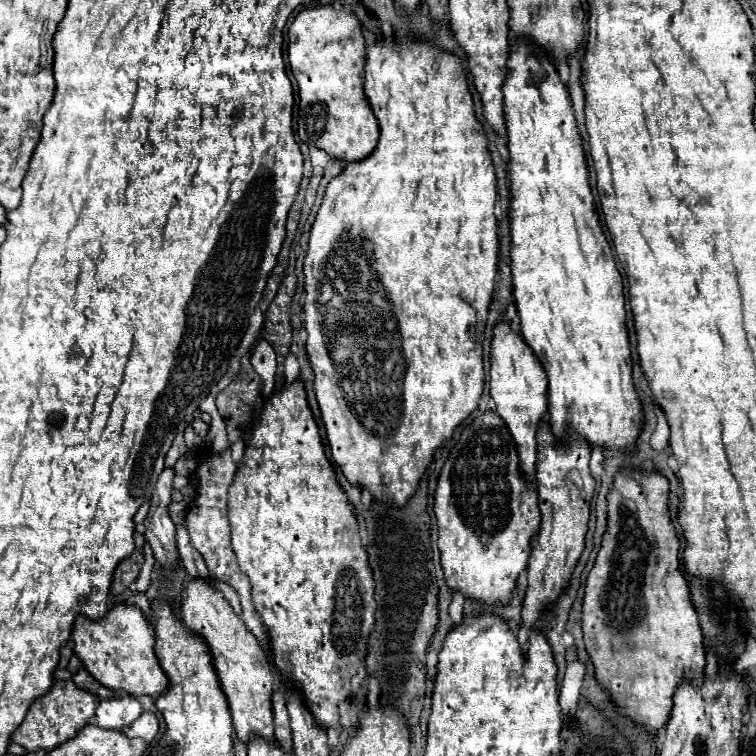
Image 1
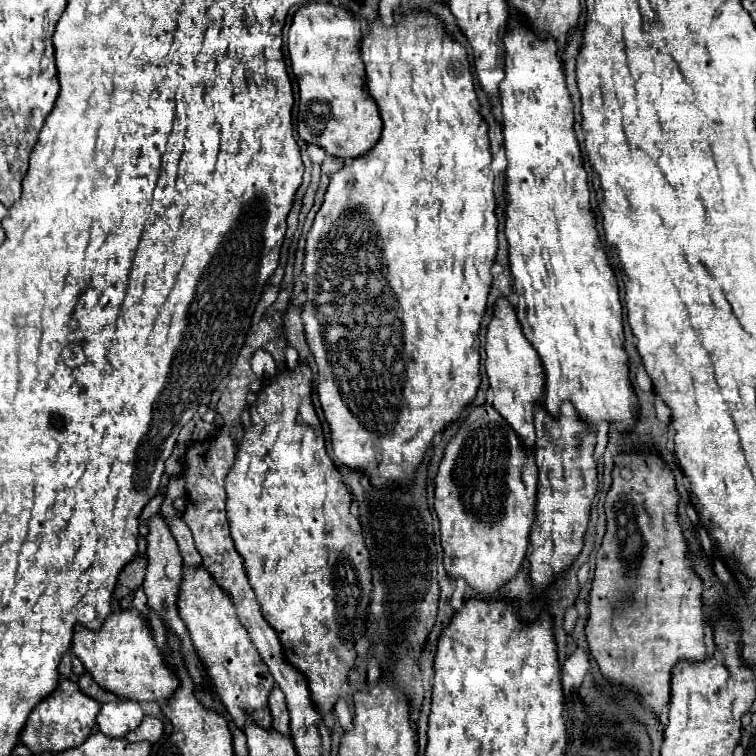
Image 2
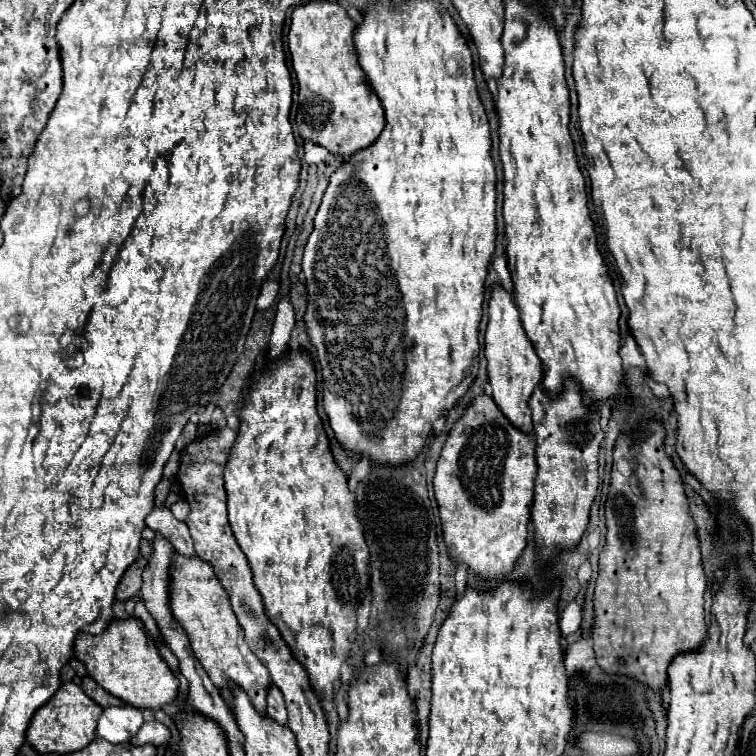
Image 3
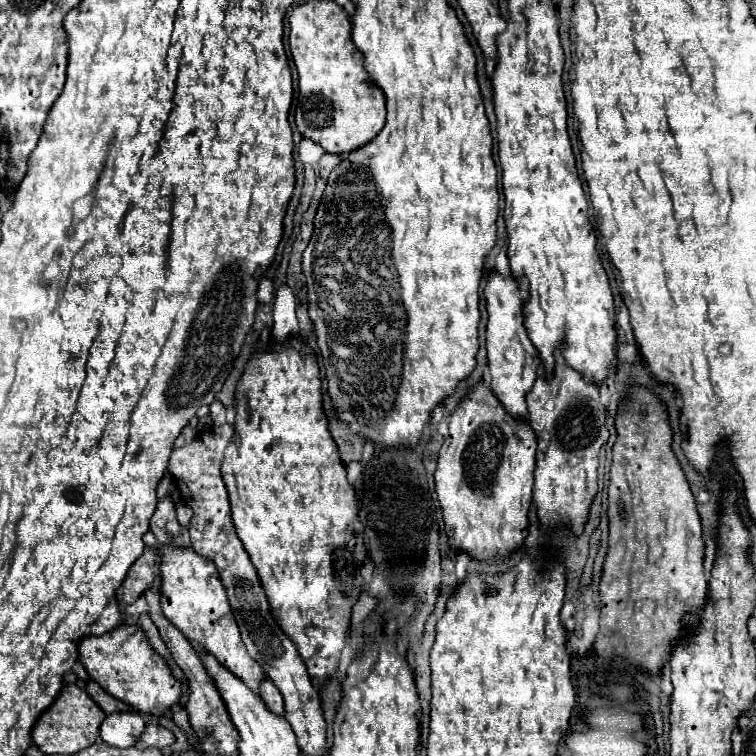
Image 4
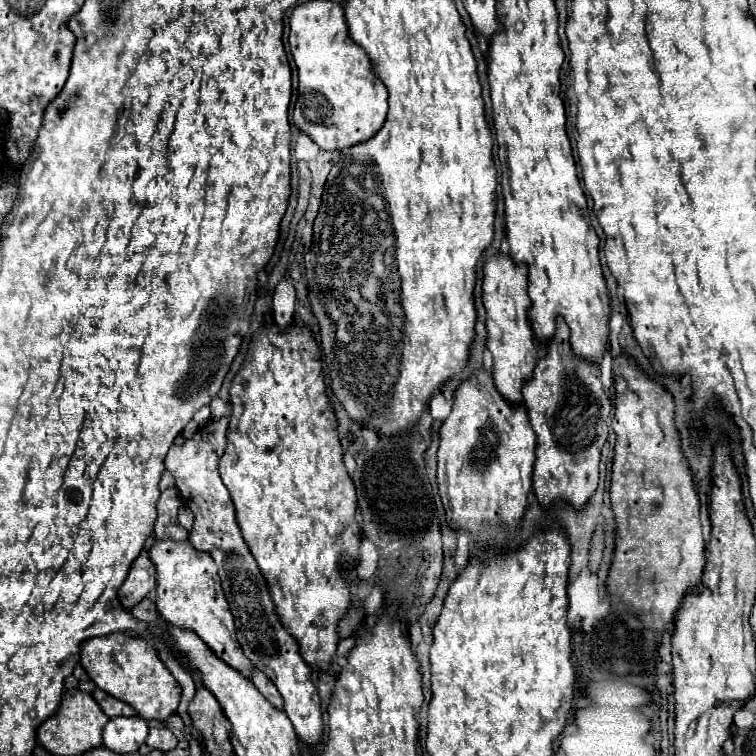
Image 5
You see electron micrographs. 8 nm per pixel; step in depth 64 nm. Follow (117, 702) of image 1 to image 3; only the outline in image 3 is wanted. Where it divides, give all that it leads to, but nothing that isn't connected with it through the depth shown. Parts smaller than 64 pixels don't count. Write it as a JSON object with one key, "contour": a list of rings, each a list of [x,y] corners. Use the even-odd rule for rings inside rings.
{"contour":[[[108,706],[98,720],[98,736],[112,744],[128,742],[144,724],[142,710],[134,706]]]}

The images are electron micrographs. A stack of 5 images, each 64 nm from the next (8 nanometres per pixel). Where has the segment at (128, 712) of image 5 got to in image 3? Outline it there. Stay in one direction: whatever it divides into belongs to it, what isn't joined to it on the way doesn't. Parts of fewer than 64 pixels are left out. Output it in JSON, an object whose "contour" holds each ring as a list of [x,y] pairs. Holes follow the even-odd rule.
{"contour":[[[86,676],[84,680],[82,680],[82,690],[92,698],[92,700],[96,700],[102,708],[106,708],[106,706],[120,706],[120,704],[124,704],[122,700],[118,700],[116,696],[112,696],[112,694],[108,694],[104,688],[100,688],[90,676]]]}

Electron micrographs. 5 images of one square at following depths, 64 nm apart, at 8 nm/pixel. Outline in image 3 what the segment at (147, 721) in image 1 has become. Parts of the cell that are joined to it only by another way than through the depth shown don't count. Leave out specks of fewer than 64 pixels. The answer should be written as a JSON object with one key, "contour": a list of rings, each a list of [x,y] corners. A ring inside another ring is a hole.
{"contour":[[[150,720],[150,722],[144,722],[142,728],[136,732],[136,736],[130,738],[130,744],[134,744],[134,746],[142,746],[142,744],[160,746],[168,738],[170,738],[168,728],[162,722],[158,722],[158,720]]]}

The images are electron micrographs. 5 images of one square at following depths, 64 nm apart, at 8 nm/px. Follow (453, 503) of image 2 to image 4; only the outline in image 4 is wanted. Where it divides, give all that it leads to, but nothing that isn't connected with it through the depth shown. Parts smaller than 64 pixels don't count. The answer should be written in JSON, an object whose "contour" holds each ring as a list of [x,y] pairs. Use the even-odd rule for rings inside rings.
{"contour":[[[480,382],[476,384],[468,398],[464,398],[460,402],[460,406],[454,410],[454,414],[450,416],[450,430],[448,430],[448,436],[440,448],[440,454],[438,454],[438,468],[436,468],[436,494],[438,494],[438,500],[440,500],[440,506],[442,506],[442,516],[444,516],[444,524],[446,524],[446,534],[448,534],[448,544],[452,550],[456,552],[466,552],[468,556],[484,562],[488,558],[504,558],[508,556],[510,552],[518,550],[522,544],[524,544],[524,538],[528,536],[528,510],[530,510],[530,502],[532,502],[532,484],[534,484],[534,468],[536,468],[536,434],[532,432],[530,424],[524,422],[524,420],[516,420],[512,418],[504,406],[498,402],[498,398]]]}

